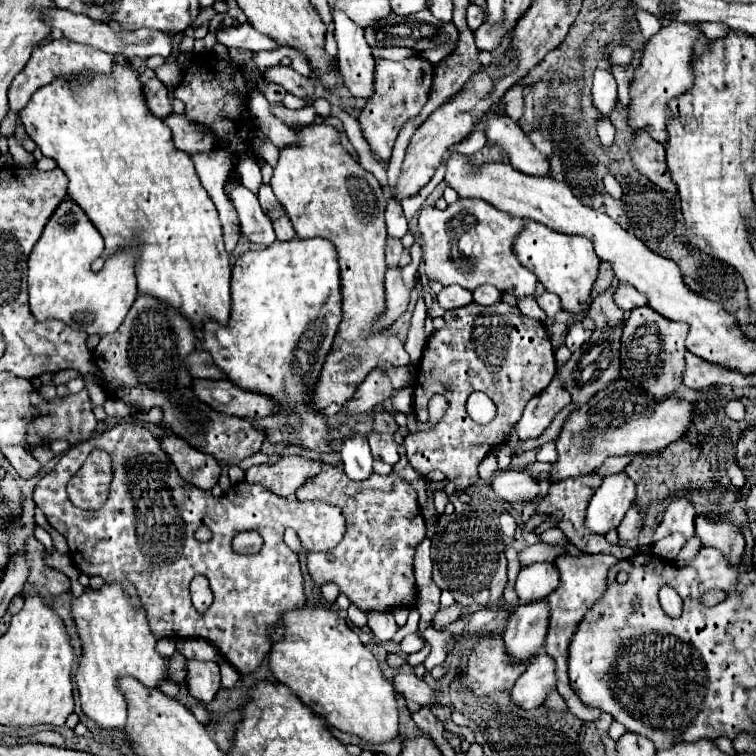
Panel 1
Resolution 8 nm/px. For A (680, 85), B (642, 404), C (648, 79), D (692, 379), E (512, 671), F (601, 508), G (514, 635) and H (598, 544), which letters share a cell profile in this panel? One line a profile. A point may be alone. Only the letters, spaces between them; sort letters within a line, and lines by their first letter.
A C
B
D
E
F
G
H

